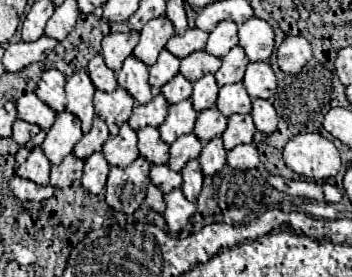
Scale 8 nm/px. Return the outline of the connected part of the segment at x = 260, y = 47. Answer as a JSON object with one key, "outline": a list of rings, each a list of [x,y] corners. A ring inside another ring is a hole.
{"outline":[[[248,18],[244,24],[238,26],[240,46],[244,48],[250,62],[268,60],[274,50],[274,28],[270,22],[262,18]]]}

